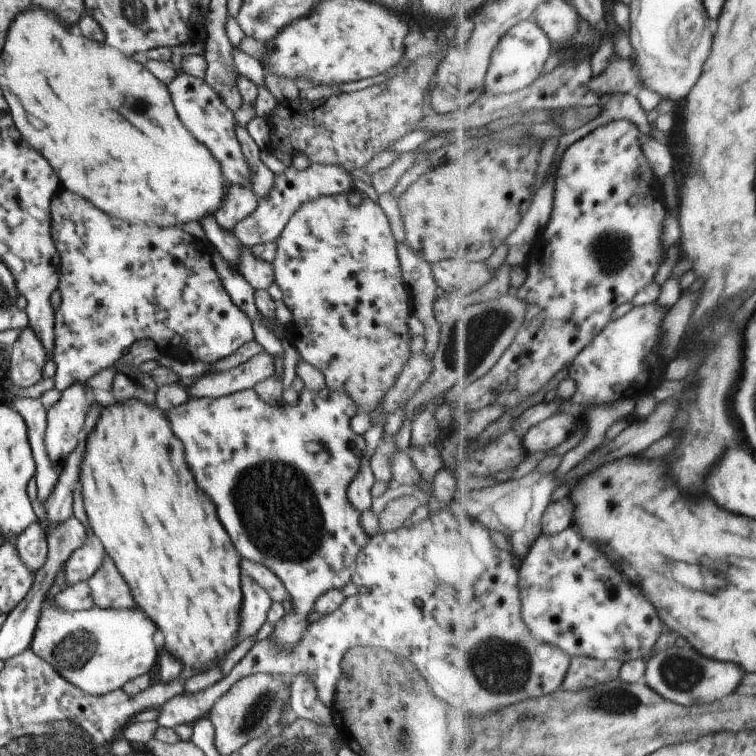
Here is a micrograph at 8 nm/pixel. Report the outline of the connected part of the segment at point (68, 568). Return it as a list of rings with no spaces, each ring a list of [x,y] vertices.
[[[89,540],[82,548],[65,562],[65,582],[67,585],[73,585],[77,582],[87,581],[94,574],[104,560],[104,550]]]

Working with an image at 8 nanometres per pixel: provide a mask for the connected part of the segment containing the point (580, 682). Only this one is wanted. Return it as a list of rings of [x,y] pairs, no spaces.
[[[574,656],[564,688],[582,692],[588,688],[596,688],[600,684],[608,684],[608,682],[621,678],[622,668],[624,668],[622,660],[606,661]]]

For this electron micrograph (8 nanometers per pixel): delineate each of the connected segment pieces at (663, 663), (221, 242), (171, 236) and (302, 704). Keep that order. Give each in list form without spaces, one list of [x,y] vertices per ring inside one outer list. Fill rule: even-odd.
[[[674,645],[665,651],[653,654],[647,664],[646,680],[646,683],[664,698],[678,702],[678,704],[692,706],[692,704],[702,704],[702,702],[706,704],[716,702],[736,692],[744,680],[744,670],[736,664],[710,660],[692,646],[682,648]]]
[[[212,214],[210,216],[204,216],[199,221],[202,228],[204,228],[206,237],[213,246],[218,250],[218,254],[222,258],[228,260],[228,264],[232,264],[234,268],[238,268],[238,262],[240,262],[240,250],[242,250],[242,243],[233,232],[224,230],[216,218]]]
[[[60,188],[51,198],[51,227],[52,238],[54,244],[60,253],[60,282],[58,283],[58,290],[62,295],[62,302],[60,307],[55,311],[54,324],[54,361],[56,364],[55,373],[55,387],[62,392],[68,386],[78,382],[85,382],[91,376],[94,376],[112,366],[117,360],[123,356],[123,351],[130,349],[130,346],[136,340],[154,340],[157,348],[164,354],[174,356],[186,356],[186,360],[196,362],[201,360],[205,363],[212,363],[219,360],[219,358],[226,358],[226,356],[236,352],[238,348],[244,346],[247,342],[255,340],[254,326],[252,320],[232,302],[230,295],[226,292],[222,279],[218,276],[212,262],[212,257],[206,248],[198,248],[196,238],[186,233],[181,226],[164,226],[158,227],[153,225],[138,224],[132,225],[126,220],[106,214],[103,210],[94,208],[88,200],[84,200],[82,196],[64,188]]]
[[[296,674],[292,679],[289,700],[298,719],[330,726],[333,723],[333,709],[318,698],[316,686],[312,684],[312,680],[306,674]]]

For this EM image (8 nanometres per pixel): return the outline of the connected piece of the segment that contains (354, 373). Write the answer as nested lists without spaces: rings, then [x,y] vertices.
[[[348,194],[322,196],[304,202],[282,229],[273,260],[273,275],[292,313],[287,337],[301,358],[322,372],[328,390],[348,394],[360,412],[373,412],[396,383],[412,355],[413,336],[408,328],[413,310],[402,282],[396,239],[379,204],[366,197],[360,206],[348,204]]]

